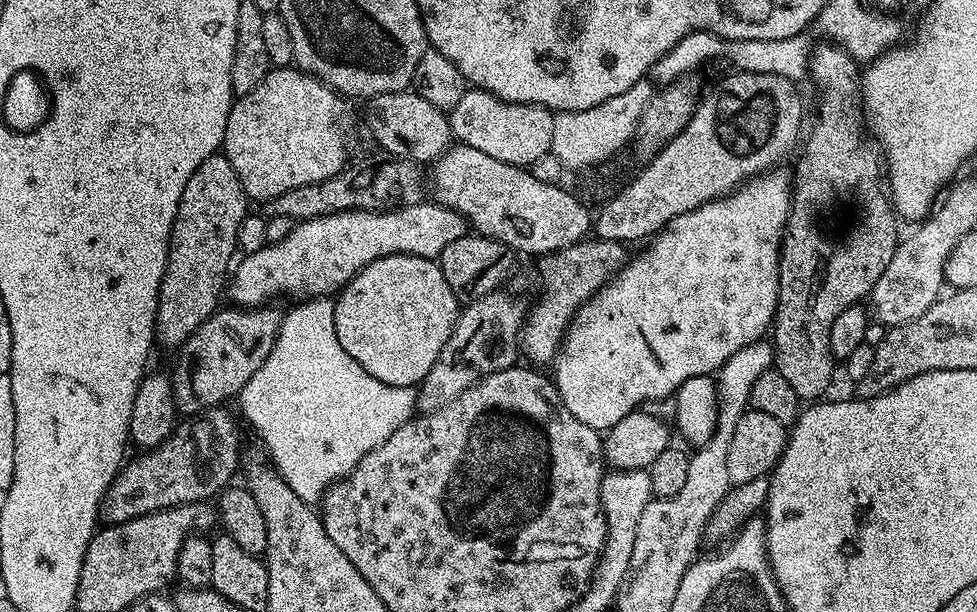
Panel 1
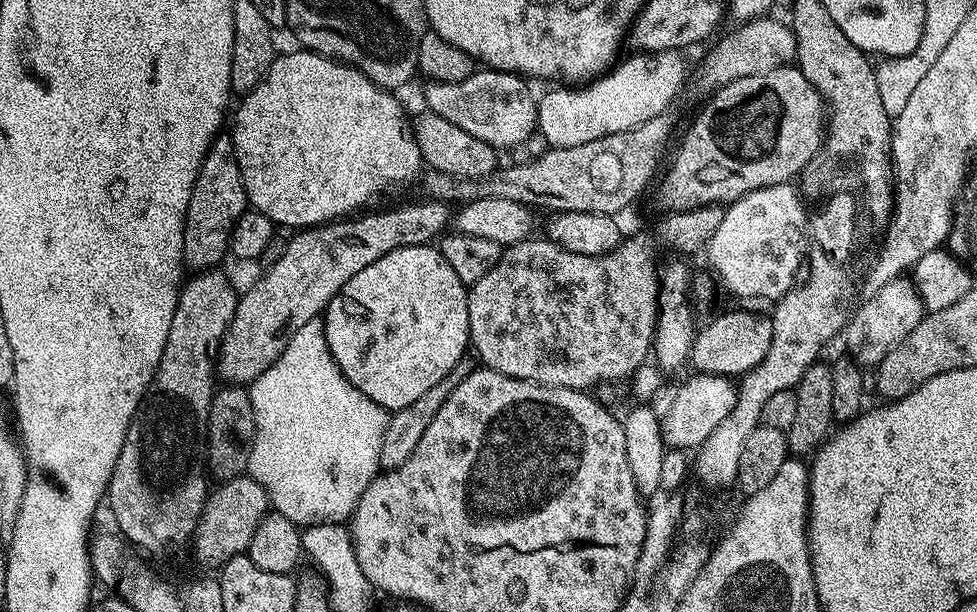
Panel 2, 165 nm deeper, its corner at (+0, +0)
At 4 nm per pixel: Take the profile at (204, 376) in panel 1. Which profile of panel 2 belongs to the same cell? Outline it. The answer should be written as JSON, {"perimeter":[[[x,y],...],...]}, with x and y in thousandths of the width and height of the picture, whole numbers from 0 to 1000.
{"perimeter":[[[433,325],[426,327],[423,333],[414,333],[410,340],[397,340],[394,346],[381,346],[378,353],[368,350],[363,356],[349,356],[338,366],[325,366],[322,373],[304,377],[300,384],[303,387],[292,397],[289,422],[285,422],[280,435],[272,440],[269,446],[271,451],[259,471],[254,471],[251,477],[249,472],[248,482],[243,489],[240,516],[225,554],[223,580],[219,588],[224,619],[226,614],[229,619],[226,623],[237,631],[257,629],[259,621],[263,621],[281,592],[285,578],[289,578],[289,572],[295,564],[295,551],[303,536],[324,521],[350,474],[350,467],[358,461],[362,448],[366,448],[366,441],[375,441],[379,428],[387,428],[387,422],[399,415],[399,408],[429,399],[441,400],[460,371],[460,335],[453,327]]]}

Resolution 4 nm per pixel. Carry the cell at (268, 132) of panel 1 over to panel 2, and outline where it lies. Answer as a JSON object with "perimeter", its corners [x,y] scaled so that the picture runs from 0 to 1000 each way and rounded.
{"perimeter":[[[302,83],[295,85],[292,92],[284,90],[278,106],[272,114],[270,126],[247,162],[250,165],[243,173],[242,191],[237,196],[235,234],[242,247],[242,263],[246,273],[250,315],[254,319],[255,335],[261,345],[272,350],[272,356],[276,356],[279,368],[287,371],[288,366],[291,373],[299,373],[298,376],[310,376],[322,373],[325,366],[338,366],[341,359],[359,355],[367,348],[372,342],[368,338],[379,332],[388,314],[393,314],[396,307],[403,306],[404,301],[418,301],[426,286],[427,292],[432,281],[432,257],[428,232],[422,219],[419,191],[414,191],[412,173],[401,158],[404,155],[398,145],[388,144],[383,132],[375,127],[375,121],[371,121],[358,105],[350,105],[338,92],[328,90],[327,85]]]}

